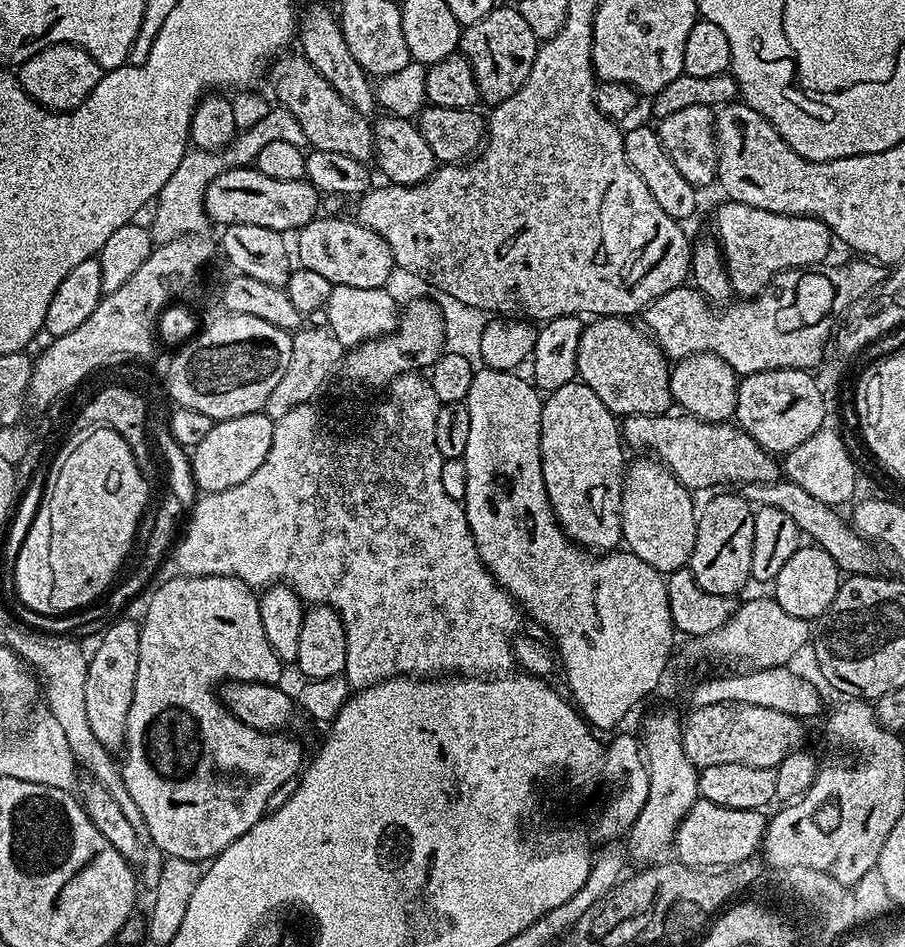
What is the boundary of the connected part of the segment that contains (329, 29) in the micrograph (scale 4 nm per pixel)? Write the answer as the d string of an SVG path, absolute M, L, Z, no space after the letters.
M312 8L308 16L301 15L298 20L299 51L308 59L310 66L354 106L363 116L371 117L372 111L377 111L376 90L370 77L362 66L358 66L358 58L350 54L350 46L346 46L346 38L340 29L340 21L328 8Z

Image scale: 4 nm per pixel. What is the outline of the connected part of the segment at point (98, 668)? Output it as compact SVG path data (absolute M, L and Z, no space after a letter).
M124 618L105 632L94 654L89 657L85 683L86 720L94 738L111 752L119 751L124 744L126 718L133 704L134 682L137 681L140 641L139 623Z

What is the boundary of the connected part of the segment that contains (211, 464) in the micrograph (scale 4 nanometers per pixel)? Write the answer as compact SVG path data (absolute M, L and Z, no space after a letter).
M264 411L242 414L238 418L215 421L198 446L191 449L193 480L201 493L230 490L238 482L246 482L270 454L270 442L274 442L274 421Z

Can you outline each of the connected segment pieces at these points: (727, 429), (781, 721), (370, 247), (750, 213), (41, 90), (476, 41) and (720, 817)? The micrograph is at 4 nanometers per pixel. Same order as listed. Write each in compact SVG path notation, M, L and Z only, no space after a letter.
M687 414L672 415L623 417L622 439L636 454L654 454L655 459L665 464L684 488L697 490L736 486L732 484L773 484L781 479L782 468L777 457L760 448L758 442L754 442L754 438L735 423L711 424Z
M744 704L706 705L693 707L682 724L686 758L696 769L722 766L722 762L738 762L742 766L779 769L791 752L804 740L802 720L780 710Z
M328 216L311 220L306 227L299 229L295 233L296 248L294 244L294 256L298 261L299 267L306 270L314 270L314 274L322 274L322 278L326 278L333 284L341 284L342 286L358 286L358 290L370 290L371 288L385 287L394 273L394 265L392 255L390 254L390 246L386 246L386 238L382 238L378 234L374 234L374 230L370 230L366 226L362 226L354 218L343 220L340 216Z
M725 199L723 203L716 208L714 235L720 241L732 291L737 297L758 295L778 272L791 268L807 270L823 265L829 259L828 251L834 245L834 237L818 218L774 214L770 210L758 210L758 206L746 206L730 199Z
M51 44L32 55L16 70L16 77L29 97L49 111L68 112L89 96L103 76L104 70L90 54L76 44Z
M493 6L482 22L469 24L461 31L459 51L474 70L479 99L485 100L488 106L495 106L506 102L510 94L524 85L530 74L530 66L534 66L537 47L534 30L530 30L529 24L522 19L522 14L518 14L515 6Z
M698 798L676 828L675 859L697 870L728 868L755 856L761 851L764 831L768 829L769 817L764 815L760 810L730 810L726 806Z

